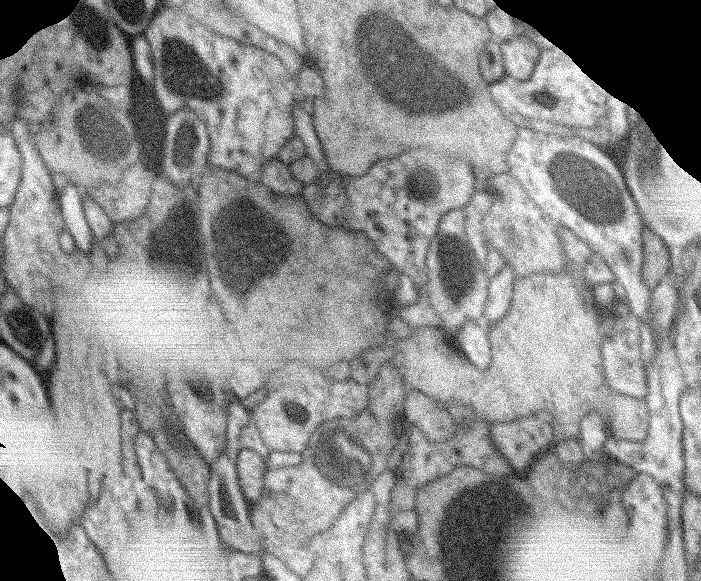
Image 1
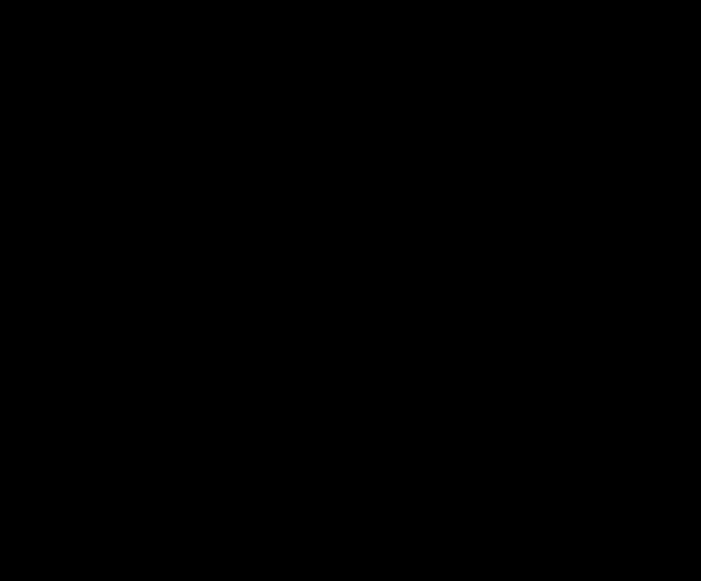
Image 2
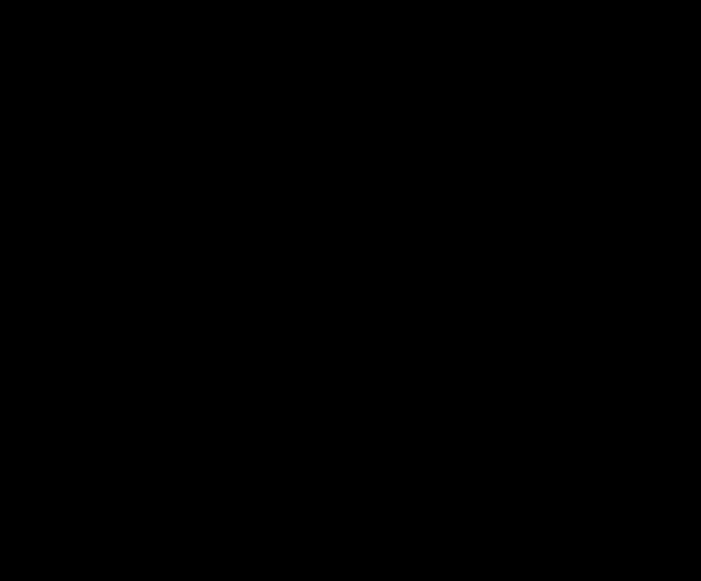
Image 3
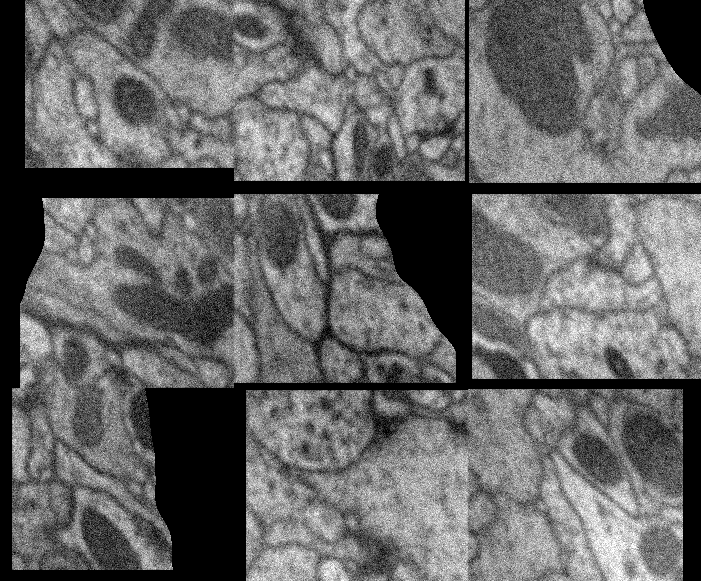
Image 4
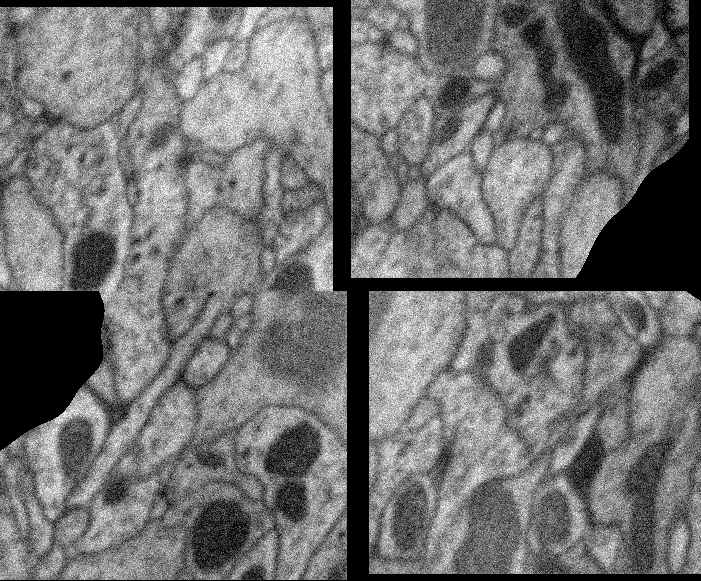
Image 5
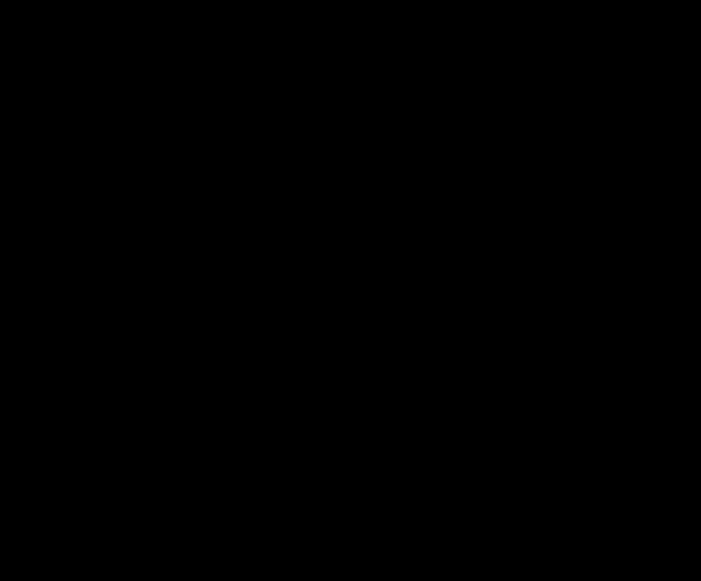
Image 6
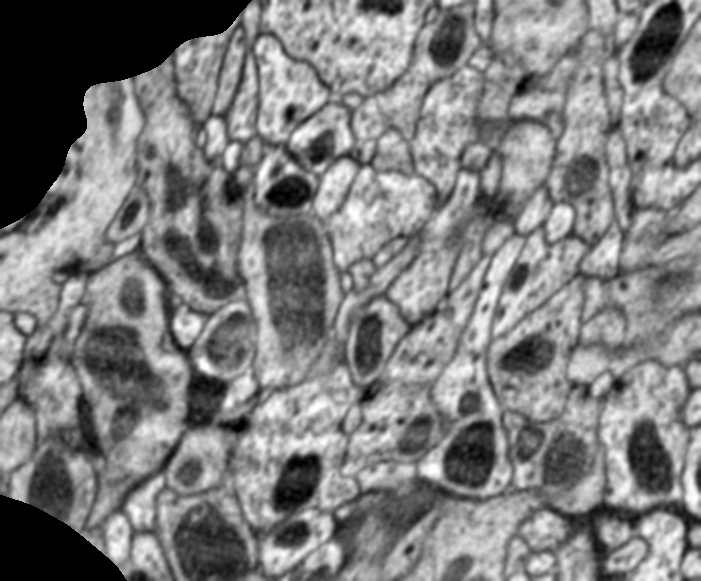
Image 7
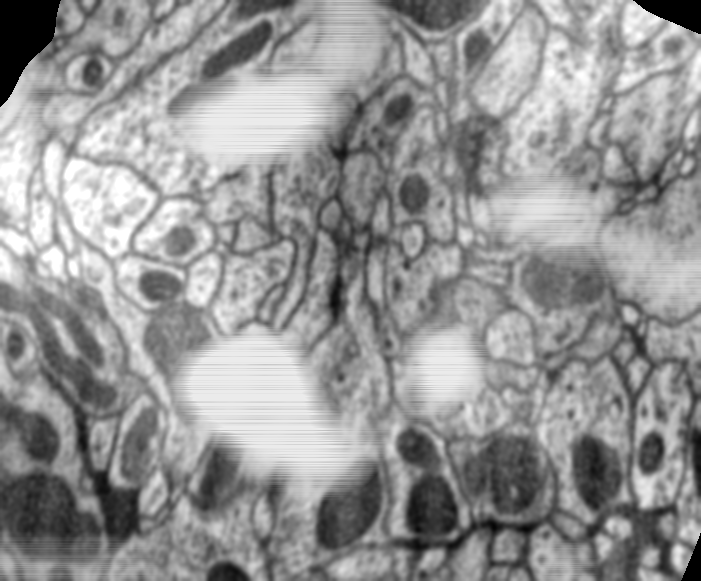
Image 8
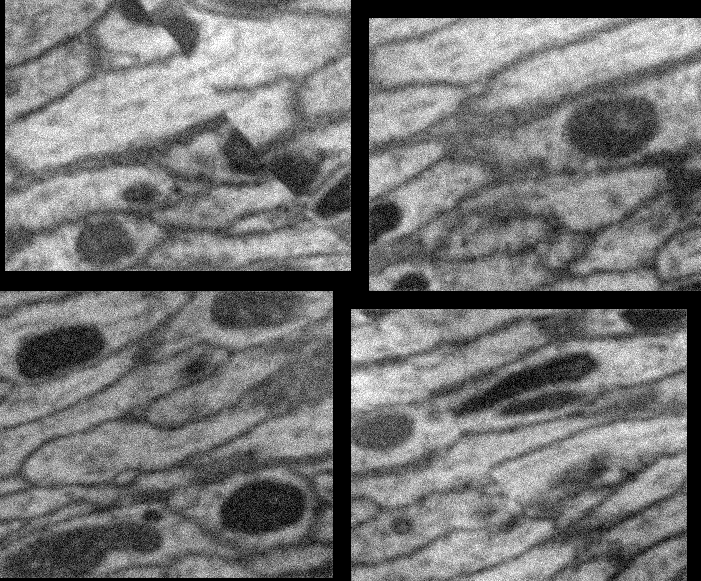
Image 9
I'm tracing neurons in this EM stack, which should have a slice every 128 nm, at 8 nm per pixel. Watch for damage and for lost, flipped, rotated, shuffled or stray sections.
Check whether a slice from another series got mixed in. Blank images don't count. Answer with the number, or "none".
9

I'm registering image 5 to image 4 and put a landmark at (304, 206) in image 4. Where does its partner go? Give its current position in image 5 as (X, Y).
(112, 457)

